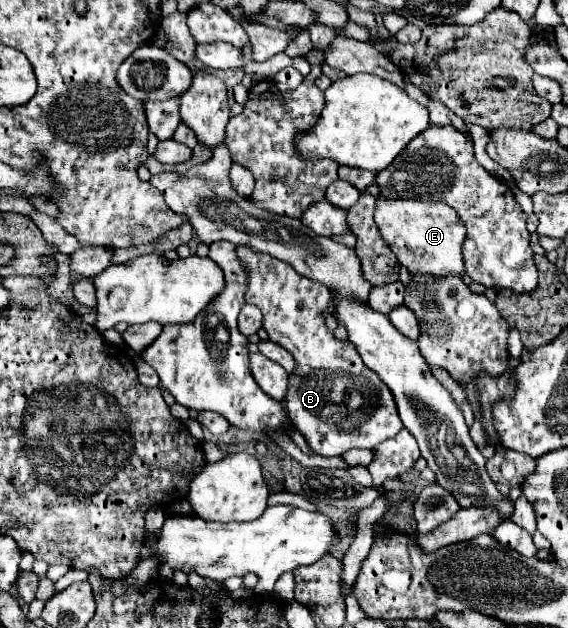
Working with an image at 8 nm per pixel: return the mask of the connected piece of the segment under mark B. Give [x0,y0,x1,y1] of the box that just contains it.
[236,245,404,457]

